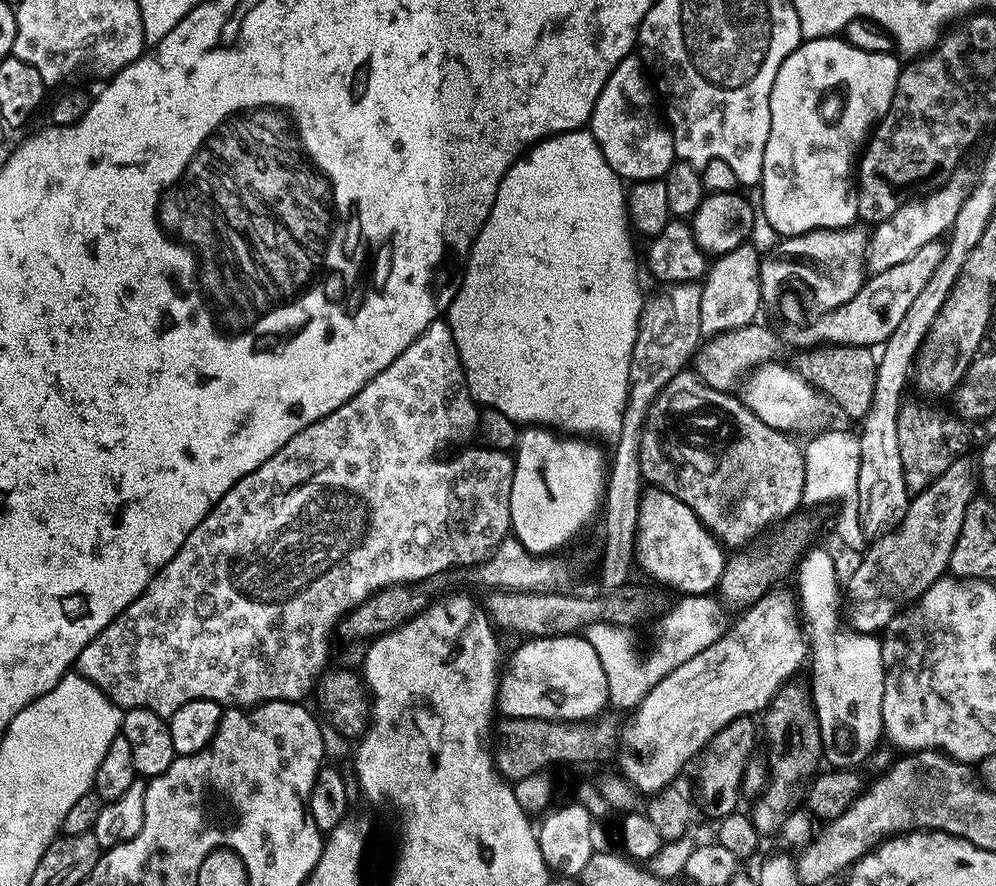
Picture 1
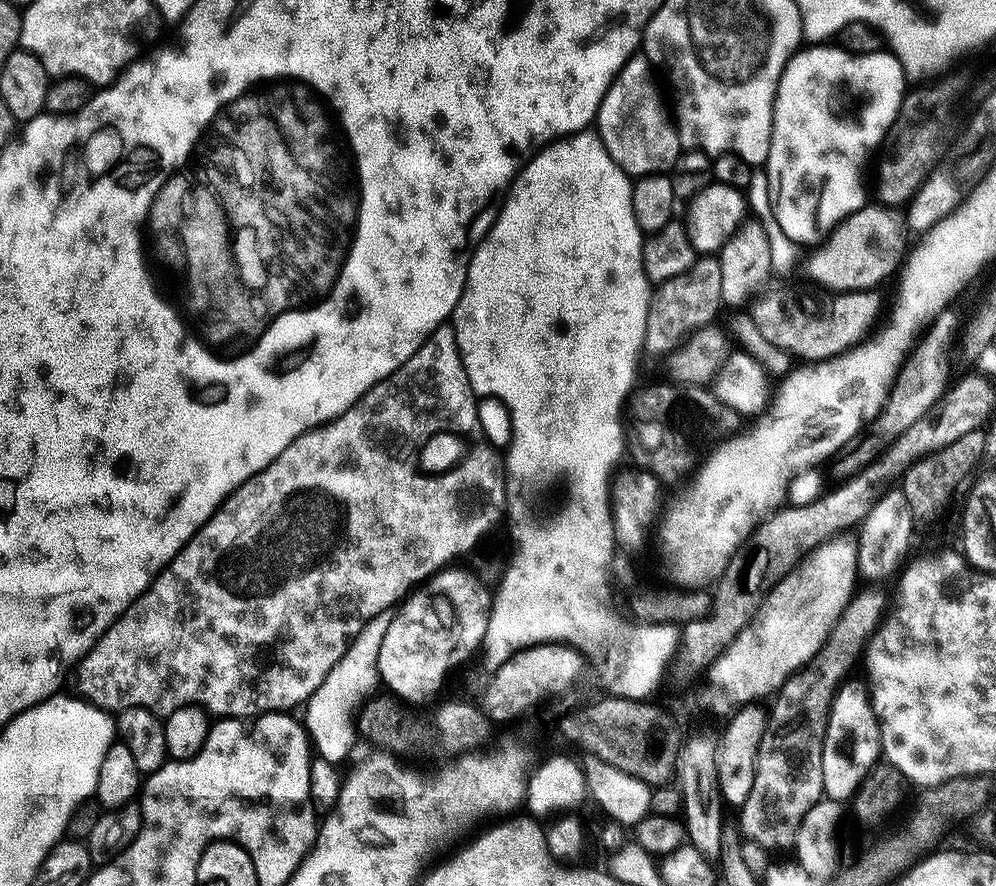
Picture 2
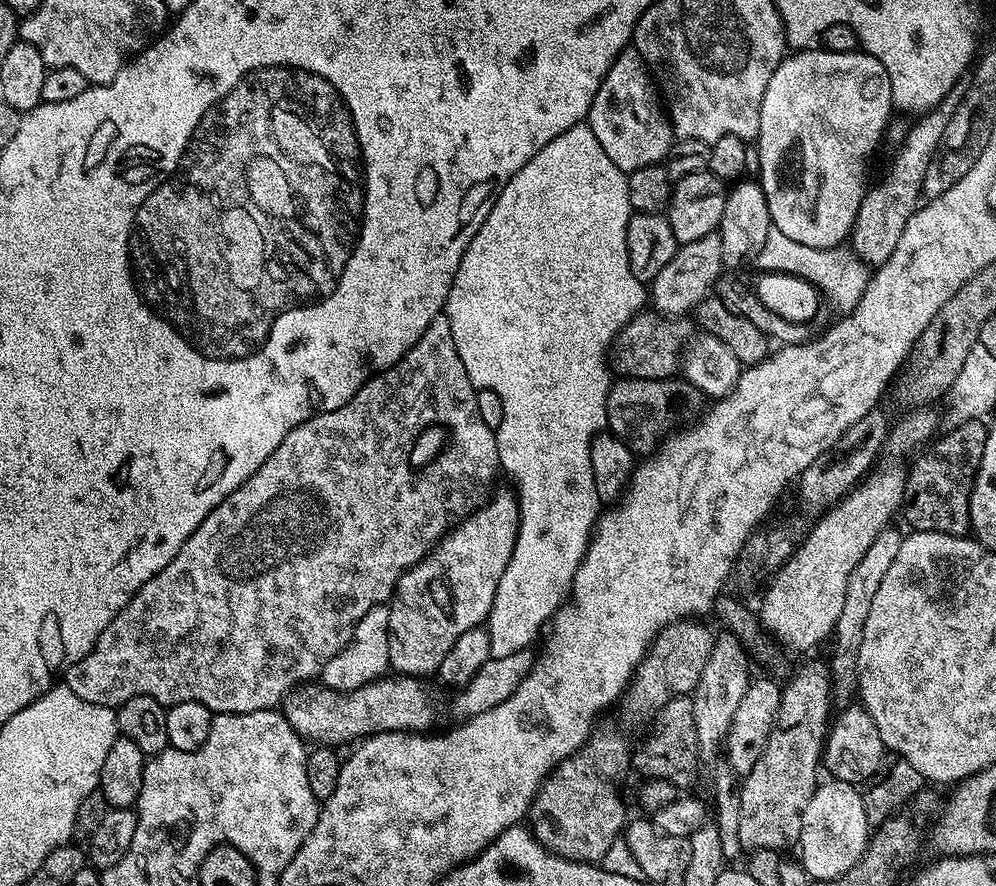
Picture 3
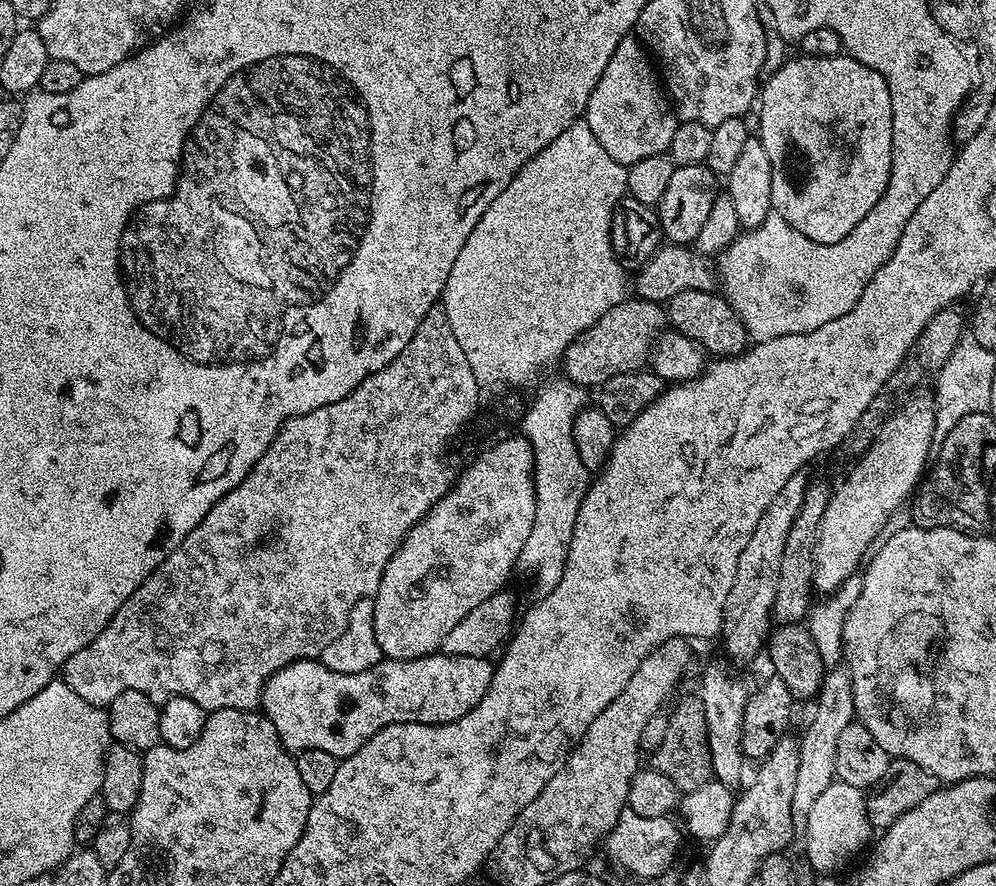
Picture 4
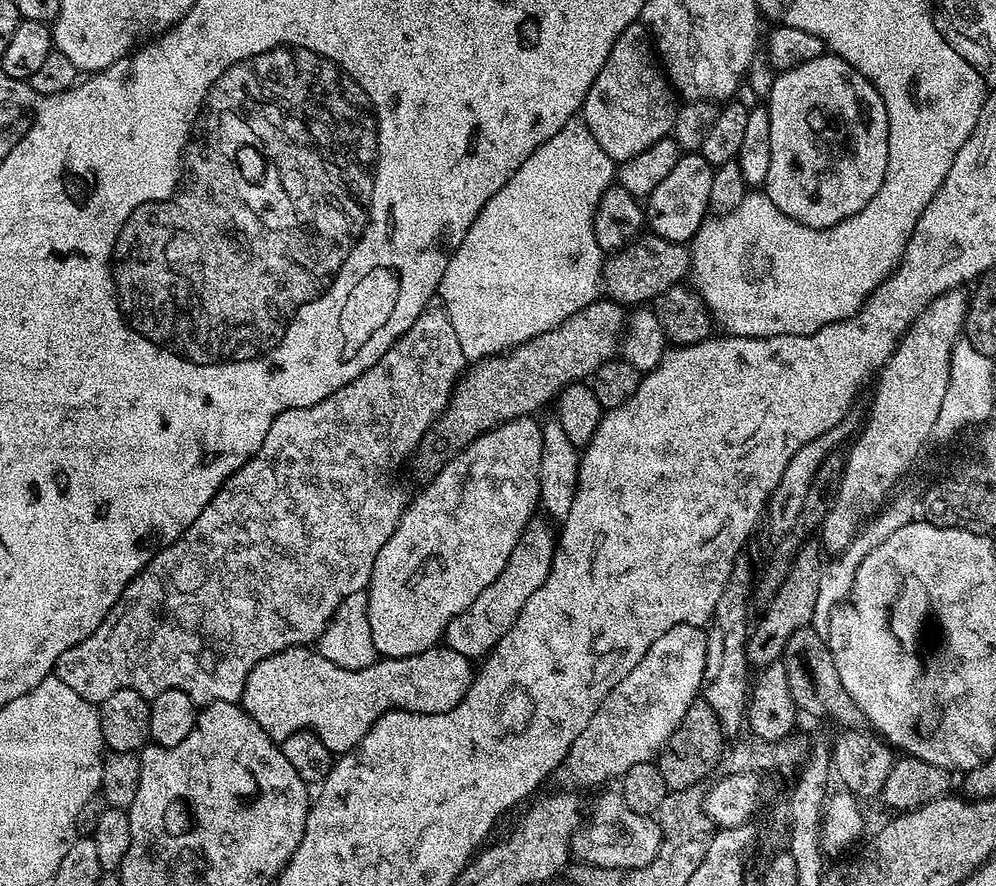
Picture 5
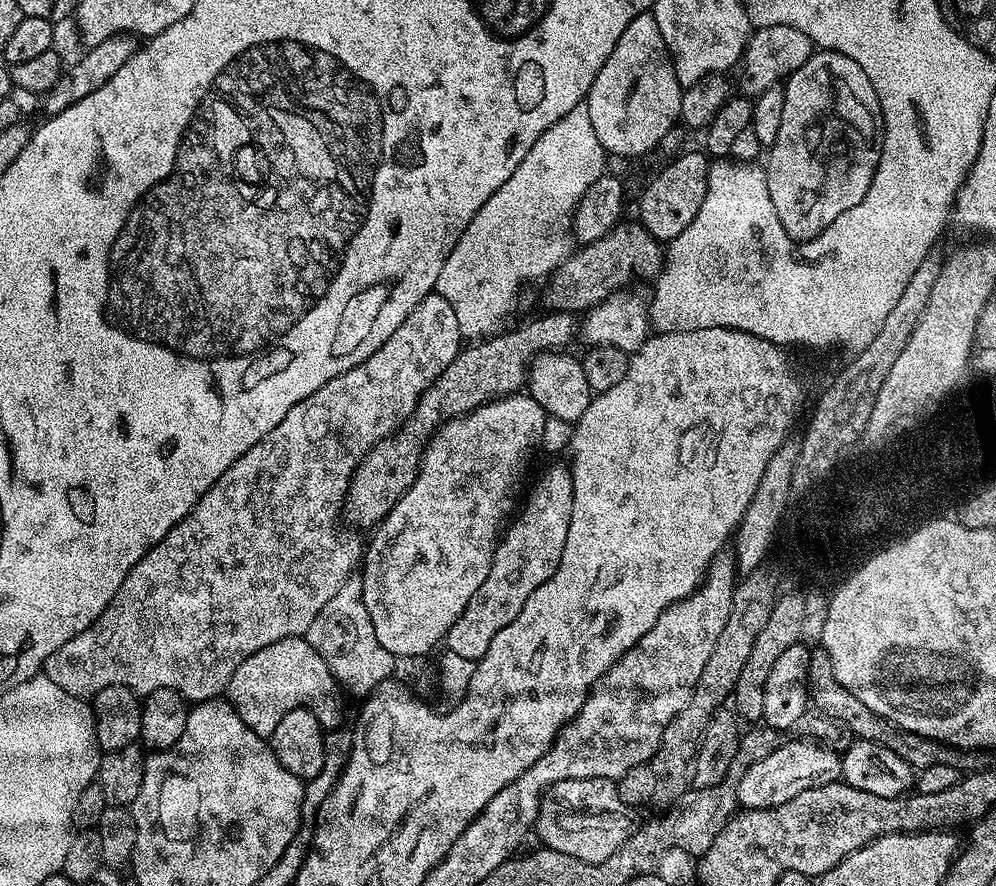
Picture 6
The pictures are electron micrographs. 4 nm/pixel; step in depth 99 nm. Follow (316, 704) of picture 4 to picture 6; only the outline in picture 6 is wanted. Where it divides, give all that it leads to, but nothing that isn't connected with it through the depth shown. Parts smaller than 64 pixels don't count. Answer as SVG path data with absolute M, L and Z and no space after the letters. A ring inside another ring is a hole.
M303 636L282 638L244 659L234 670L226 693L229 704L250 730L269 739L290 710L306 708L318 718L325 730L336 728L344 720L344 696L341 685L322 655Z

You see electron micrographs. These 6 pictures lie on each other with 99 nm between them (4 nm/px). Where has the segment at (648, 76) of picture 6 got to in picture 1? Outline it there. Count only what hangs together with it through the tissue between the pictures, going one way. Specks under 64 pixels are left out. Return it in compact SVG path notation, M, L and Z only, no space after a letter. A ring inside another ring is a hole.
M639 55L622 58L610 74L592 111L590 131L621 181L659 180L677 161L671 127L662 119L657 93Z

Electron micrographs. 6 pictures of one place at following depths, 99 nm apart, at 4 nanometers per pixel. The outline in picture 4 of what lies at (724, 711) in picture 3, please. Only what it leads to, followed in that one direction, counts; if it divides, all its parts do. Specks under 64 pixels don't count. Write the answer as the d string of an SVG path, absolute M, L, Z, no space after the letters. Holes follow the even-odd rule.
M804 470L794 473L790 482L778 490L774 502L766 506L766 514L758 518L758 526L754 526L754 534L750 534L746 550L738 554L738 570L734 570L734 583L730 586L730 594L726 594L718 640L724 643L725 654L740 664L754 659L756 651L765 647L766 635L770 630L768 620L778 594L786 538L790 534L790 526L794 526L794 518L798 518L798 510L802 510L802 498L806 496L806 486L810 483L810 476L806 473Z

